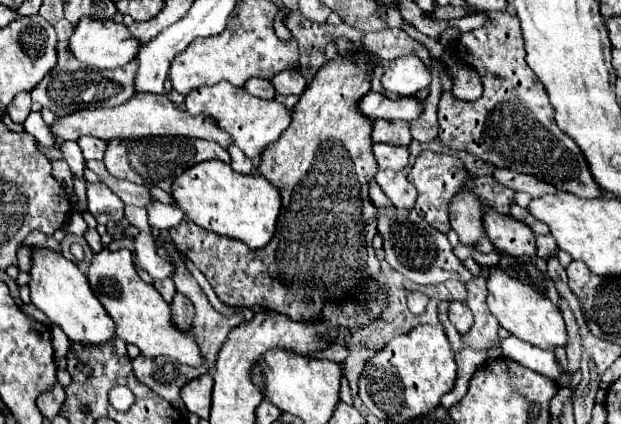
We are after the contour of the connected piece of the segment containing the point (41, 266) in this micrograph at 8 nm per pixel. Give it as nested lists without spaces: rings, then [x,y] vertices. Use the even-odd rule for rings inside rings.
[[[34,248],[30,270],[30,298],[36,308],[40,308],[52,324],[58,324],[70,342],[102,346],[114,338],[114,320],[108,316],[104,306],[92,294],[88,278],[78,270],[78,266],[48,248]]]

